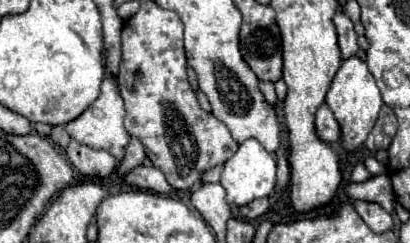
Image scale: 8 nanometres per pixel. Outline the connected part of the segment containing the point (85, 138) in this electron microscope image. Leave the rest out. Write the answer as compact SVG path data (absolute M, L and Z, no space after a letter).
M105 74L99 98L79 118L69 122L65 126L65 130L77 142L81 142L81 144L85 144L89 148L99 148L99 150L111 152L111 156L115 156L115 160L123 160L125 148L127 148L127 142L129 142L129 134L127 134L125 126L123 126L123 116L125 116L125 108L123 108L123 98L119 94L119 84L109 74Z

